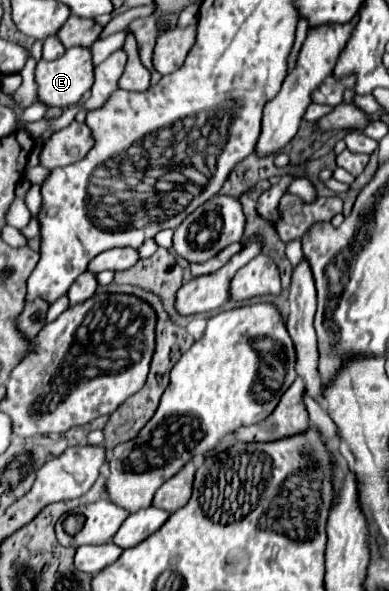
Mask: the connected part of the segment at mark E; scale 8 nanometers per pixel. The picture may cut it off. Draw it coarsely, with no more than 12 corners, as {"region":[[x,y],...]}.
{"region":[[89,48],[35,68],[37,98],[67,108],[93,84]]}

